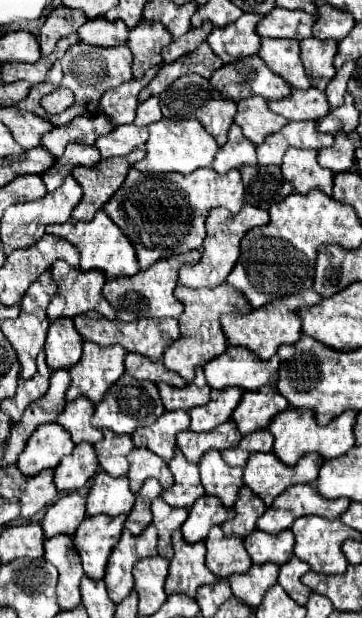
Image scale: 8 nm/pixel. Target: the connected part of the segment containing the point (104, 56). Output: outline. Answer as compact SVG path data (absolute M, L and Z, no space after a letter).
M78 42L74 44L66 54L64 58L60 60L62 64L62 70L64 70L64 78L62 78L62 84L60 86L66 86L74 92L74 108L62 112L60 116L52 116L48 112L42 110L40 106L40 98L48 92L46 90L46 84L38 84L30 90L28 98L22 100L18 104L20 110L28 110L32 114L38 114L38 116L44 116L44 118L50 118L50 122L54 124L66 124L70 122L74 116L96 116L98 114L98 102L102 98L102 94L110 88L116 88L128 80L132 80L132 54L130 54L130 48L128 46L112 46L112 48L100 48L100 46L88 46L84 42Z

